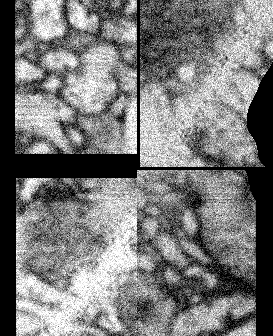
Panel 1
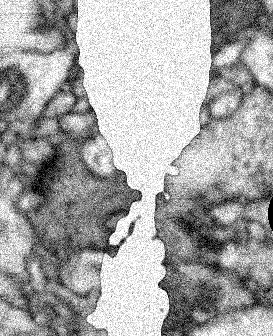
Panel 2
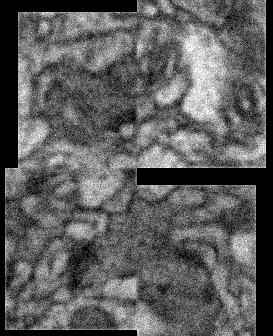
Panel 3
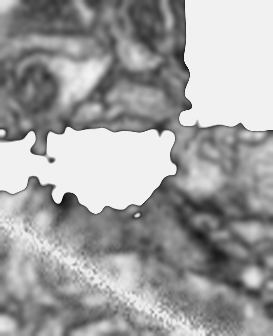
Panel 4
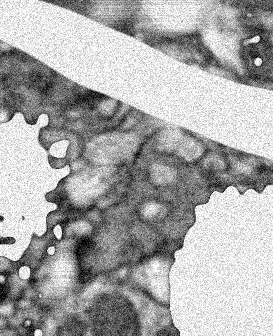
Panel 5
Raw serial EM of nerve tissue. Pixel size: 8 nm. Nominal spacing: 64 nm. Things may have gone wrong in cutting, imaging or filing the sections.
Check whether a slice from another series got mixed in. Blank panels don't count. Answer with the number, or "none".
none

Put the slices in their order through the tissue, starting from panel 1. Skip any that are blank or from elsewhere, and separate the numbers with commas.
1, 3, 5, 4, 2

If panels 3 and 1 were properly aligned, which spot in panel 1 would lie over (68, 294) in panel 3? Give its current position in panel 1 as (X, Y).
(137, 261)

